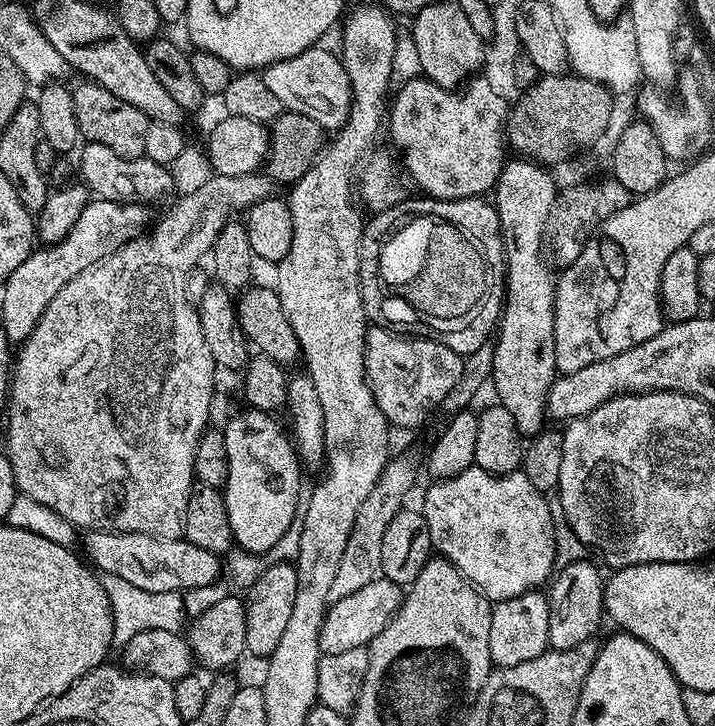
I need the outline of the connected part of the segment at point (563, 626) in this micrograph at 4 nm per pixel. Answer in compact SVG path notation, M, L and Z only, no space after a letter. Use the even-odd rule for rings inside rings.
M585 558L576 561L573 564L561 567L555 573L554 579L551 581L550 589L547 593L548 605L550 606L550 634L548 635L549 649L561 652L562 650L570 650L574 646L578 646L582 642L593 639L597 634L596 627L600 624L600 619L605 619L604 610L604 586L605 577L600 577L600 572L591 564L591 559Z

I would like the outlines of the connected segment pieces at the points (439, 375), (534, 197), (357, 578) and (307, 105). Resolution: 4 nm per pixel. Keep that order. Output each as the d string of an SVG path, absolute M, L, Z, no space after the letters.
M369 327L364 335L364 374L368 378L368 385L372 387L372 397L393 429L416 428L431 412L439 409L448 394L457 391L459 384L456 383L464 376L465 357L442 344L439 339L407 340L404 336L395 336L397 333L391 327L379 327Z
M531 158L516 159L520 160L509 159L505 163L494 189L496 213L504 238L504 256L508 260L508 293L504 292L502 296L502 315L494 336L496 349L492 352L492 384L496 387L495 399L503 408L510 410L521 437L531 438L545 427L544 407L550 386L558 375L554 354L554 298L558 276L555 271L552 273L544 257L544 235L548 232L548 219L553 219L558 194L556 196L556 180L545 165L537 164Z
M393 455L382 470L380 482L366 494L366 502L358 506L358 518L354 518L354 530L350 530L350 538L346 538L346 551L342 553L342 562L338 566L338 575L330 586L330 601L341 600L349 594L362 590L371 580L381 575L382 537L386 534L386 526L390 526L390 518L405 507L408 491L416 484L416 464L408 456Z
M324 46L307 48L302 54L294 54L294 58L266 66L262 75L266 87L275 94L278 102L282 102L285 110L306 114L306 118L314 118L314 122L325 130L341 128L346 122L352 105L352 87L344 63L335 51L327 52Z

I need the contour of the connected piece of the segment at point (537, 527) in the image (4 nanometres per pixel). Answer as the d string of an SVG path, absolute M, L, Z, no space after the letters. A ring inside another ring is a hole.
M473 466L462 470L462 474L454 478L438 480L429 485L424 492L422 511L426 526L430 530L433 549L443 559L451 562L487 600L509 600L549 583L557 567L555 521L552 520L548 505L549 497L536 489L534 482L526 478L523 470L508 472L505 476L495 476Z

